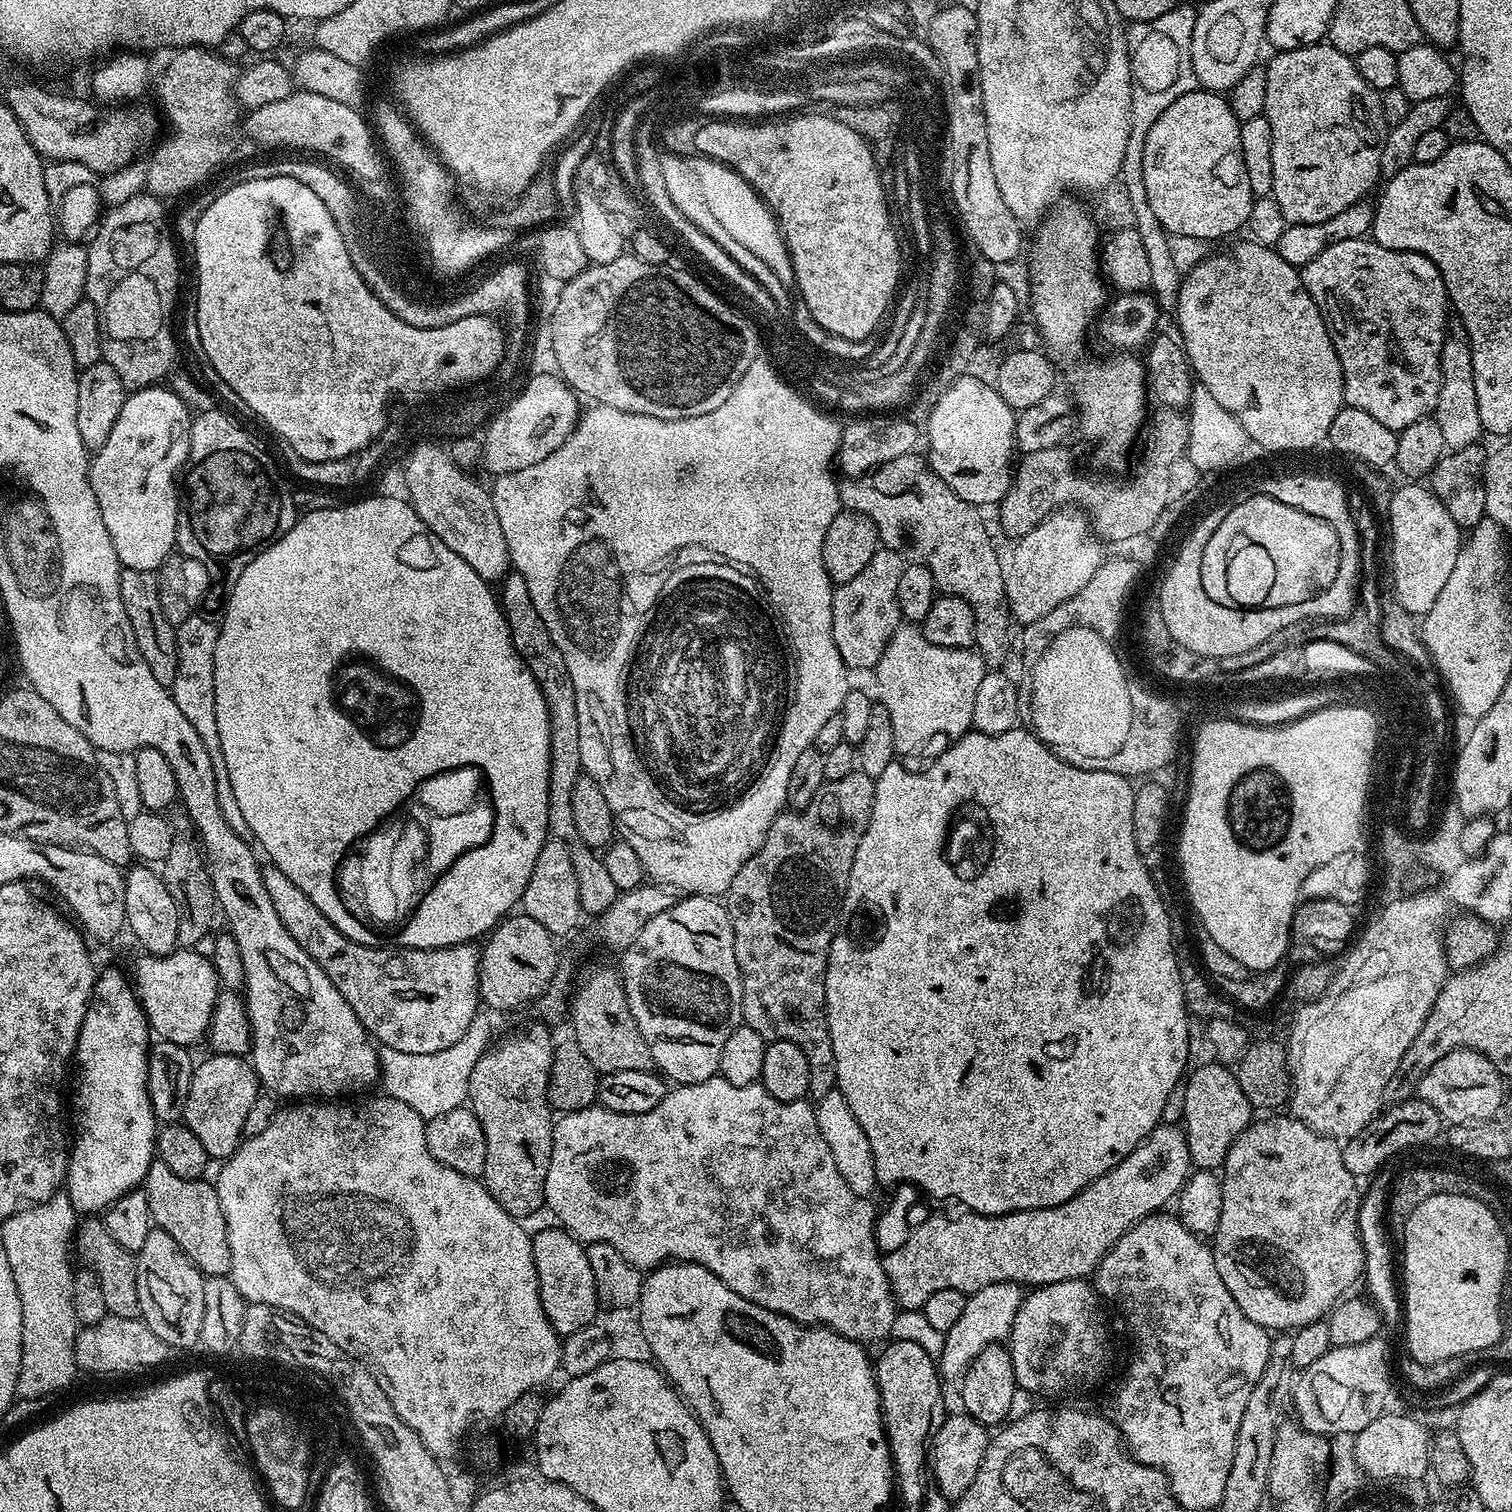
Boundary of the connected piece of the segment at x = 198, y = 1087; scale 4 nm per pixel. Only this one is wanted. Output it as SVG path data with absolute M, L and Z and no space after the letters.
M215 1054L209 1057L192 1069L190 1094L186 1094L182 1120L202 1142L211 1159L225 1161L242 1143L246 1114L250 1114L250 1106L254 1106L256 1097L261 1095L262 1085L247 1059Z

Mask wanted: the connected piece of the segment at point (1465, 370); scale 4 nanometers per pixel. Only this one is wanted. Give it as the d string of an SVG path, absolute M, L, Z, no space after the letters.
M1445 335L1440 355L1440 369L1442 386L1438 390L1434 418L1438 422L1438 427L1442 429L1442 442L1445 449L1462 450L1471 444L1481 443L1484 427L1482 418L1478 418L1478 394L1474 394L1472 351L1463 335Z

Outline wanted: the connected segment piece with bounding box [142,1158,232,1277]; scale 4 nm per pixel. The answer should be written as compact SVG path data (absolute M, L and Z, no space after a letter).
M153 1159L142 1185L148 1195L150 1214L155 1227L162 1229L190 1258L190 1262L205 1277L227 1276L231 1273L230 1242L226 1230L226 1218L222 1214L222 1202L218 1202L215 1187L206 1181L178 1178L164 1161Z

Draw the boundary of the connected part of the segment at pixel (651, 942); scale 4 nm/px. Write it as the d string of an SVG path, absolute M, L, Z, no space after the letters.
M685 895L670 910L662 910L662 914L650 918L642 926L642 934L634 938L629 948L623 949L621 956L624 957L618 963L618 975L624 984L630 1014L634 1014L642 1038L650 1046L650 1054L654 1054L656 1068L669 1081L676 1080L672 1082L677 1085L706 1082L717 1075L722 1046L726 1046L726 1038L741 1027L744 1019L740 967L734 954L734 930L727 907L710 896Z

